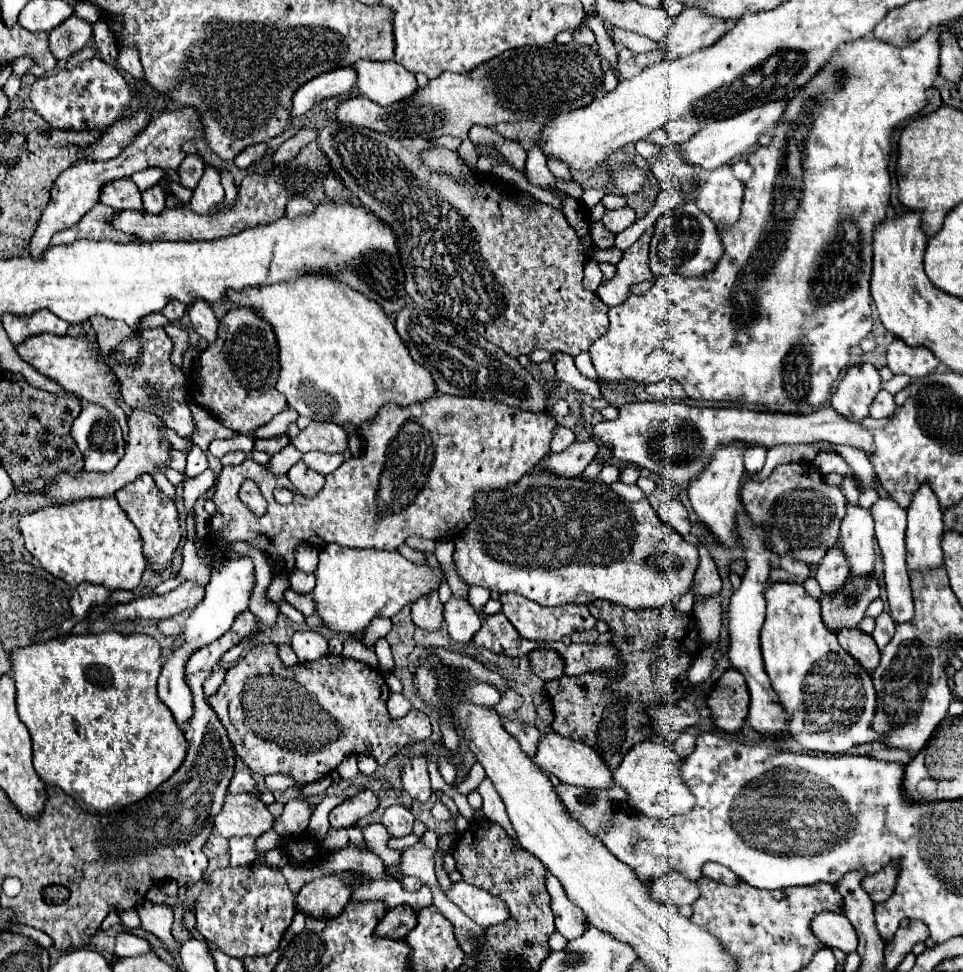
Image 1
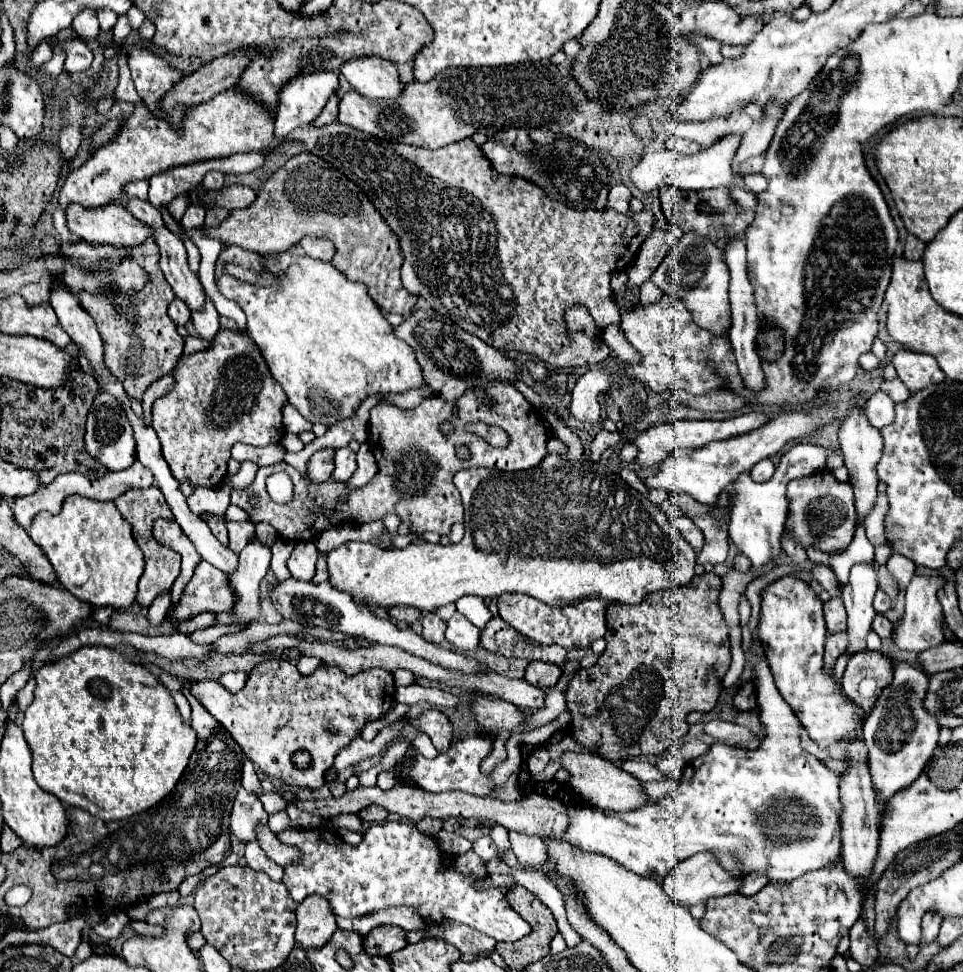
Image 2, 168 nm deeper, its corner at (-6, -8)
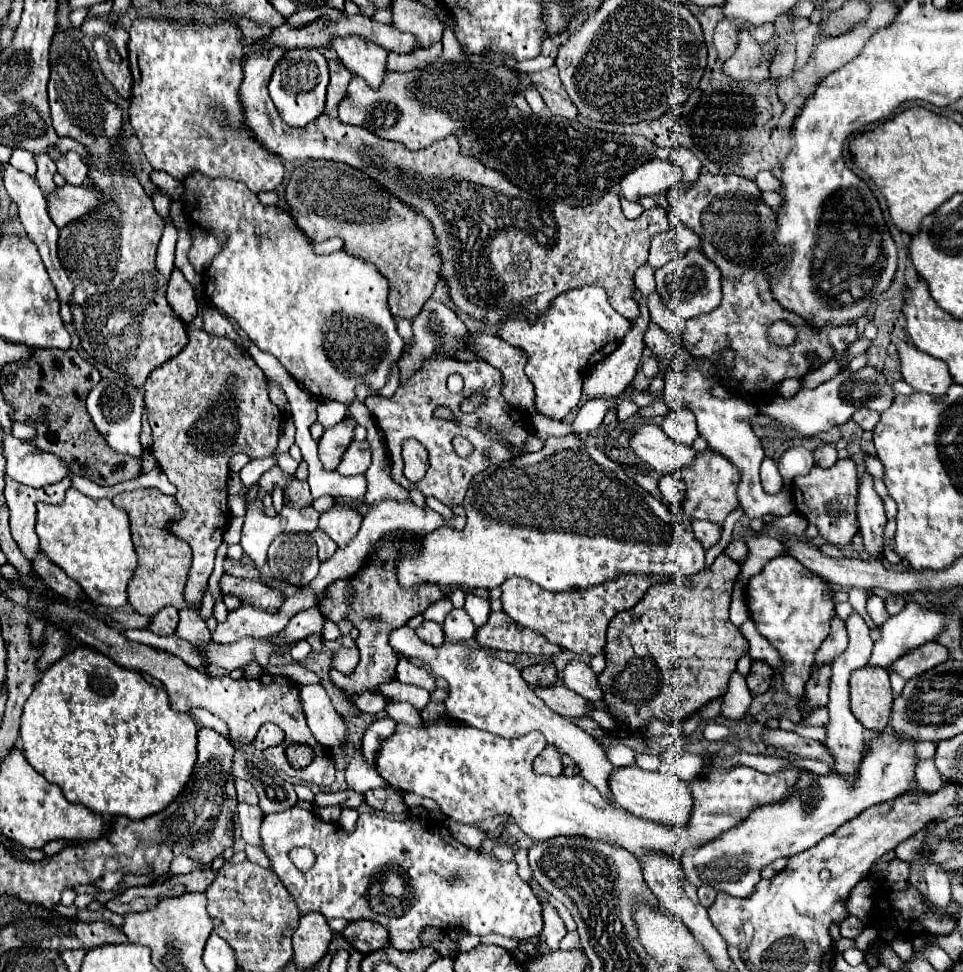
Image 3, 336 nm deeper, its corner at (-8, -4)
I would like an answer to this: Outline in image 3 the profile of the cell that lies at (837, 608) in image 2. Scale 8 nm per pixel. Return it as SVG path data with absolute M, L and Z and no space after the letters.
M834 618L834 620L832 620L832 630L830 630L828 638L824 640L824 644L818 648L812 668L816 670L818 666L832 664L832 662L846 650L846 644L848 644L846 626L844 626L844 622L842 622L840 618Z

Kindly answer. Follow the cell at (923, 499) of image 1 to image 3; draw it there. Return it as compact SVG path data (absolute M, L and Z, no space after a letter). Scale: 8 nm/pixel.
M906 604L906 608L898 616L890 616L882 626L880 626L880 640L874 644L872 658L868 666L872 668L888 668L896 658L904 656L908 650L916 646L924 646L924 642L934 642L944 630L944 612L936 608L920 608L916 604Z

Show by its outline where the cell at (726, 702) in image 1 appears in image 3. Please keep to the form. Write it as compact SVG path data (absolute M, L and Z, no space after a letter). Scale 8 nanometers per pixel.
M754 660L754 662L752 662L752 670L750 670L750 674L746 676L746 682L748 682L750 692L752 692L754 696L756 696L756 694L764 694L764 692L770 688L772 676L774 676L774 670L772 670L764 660Z

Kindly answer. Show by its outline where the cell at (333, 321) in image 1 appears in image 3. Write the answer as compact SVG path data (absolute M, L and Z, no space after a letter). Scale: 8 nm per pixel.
M194 170L184 180L184 190L190 218L224 242L202 276L206 298L220 312L234 318L262 352L276 356L288 374L320 400L338 400L348 406L354 400L354 388L358 384L370 388L382 388L386 384L390 366L400 356L404 342L388 310L388 280L374 264L348 256L344 250L326 256L316 254L310 238L300 234L298 224L288 212L278 206L260 204L258 196L242 182L208 178Z

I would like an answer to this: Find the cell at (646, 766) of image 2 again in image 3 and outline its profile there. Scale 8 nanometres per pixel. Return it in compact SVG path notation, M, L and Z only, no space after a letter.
M614 744L606 750L606 758L616 766L616 768L622 768L622 766L632 766L634 764L634 750L628 748L628 746L622 746L622 744Z

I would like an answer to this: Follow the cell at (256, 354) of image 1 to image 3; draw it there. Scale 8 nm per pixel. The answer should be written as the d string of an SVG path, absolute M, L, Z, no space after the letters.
M188 328L190 342L186 348L174 356L172 360L164 362L160 368L156 368L146 384L144 384L144 400L146 400L146 416L152 428L152 454L156 456L160 470L168 476L168 480L178 488L176 500L180 508L184 508L184 516L170 524L170 532L174 532L178 538L184 538L194 552L188 586L186 586L186 598L190 608L180 612L180 624L176 634L184 640L188 640L200 654L204 648L212 642L210 630L206 628L206 622L198 616L202 606L202 592L208 584L208 578L214 568L214 556L216 548L222 544L222 532L230 520L228 508L226 508L226 482L230 474L230 458L238 452L248 454L250 458L266 458L276 450L280 428L282 428L282 412L270 402L268 388L266 388L266 376L256 366L256 362L240 352L240 348L222 336L210 336L208 332L200 328Z

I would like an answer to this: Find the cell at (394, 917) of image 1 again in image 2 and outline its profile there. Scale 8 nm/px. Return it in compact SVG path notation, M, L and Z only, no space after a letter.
M380 926L366 934L364 946L370 956L390 956L406 946L406 932L400 926Z

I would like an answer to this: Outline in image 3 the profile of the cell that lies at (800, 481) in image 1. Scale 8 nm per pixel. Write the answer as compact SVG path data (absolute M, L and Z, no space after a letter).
M852 458L838 460L832 468L814 466L806 476L794 478L794 492L798 494L798 510L820 528L820 536L836 546L846 546L858 532L856 502L858 502L858 474Z

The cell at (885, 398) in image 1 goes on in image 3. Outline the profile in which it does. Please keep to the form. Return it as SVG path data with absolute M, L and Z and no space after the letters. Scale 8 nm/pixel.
M860 408L854 412L852 420L862 428L862 430L874 430L874 426L878 424L880 420L880 414L874 412L874 410L868 410L868 408Z

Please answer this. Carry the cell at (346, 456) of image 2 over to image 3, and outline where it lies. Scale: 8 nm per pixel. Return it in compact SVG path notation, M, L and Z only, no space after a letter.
M366 440L362 442L352 442L340 462L340 466L336 468L342 476L356 476L356 474L364 474L370 466L370 444Z

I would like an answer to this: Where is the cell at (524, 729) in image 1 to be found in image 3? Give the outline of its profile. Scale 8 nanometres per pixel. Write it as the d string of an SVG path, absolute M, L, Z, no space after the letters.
M546 746L536 758L534 758L534 770L536 774L548 774L548 776L560 776L564 766L562 766L562 758L556 750L556 746Z

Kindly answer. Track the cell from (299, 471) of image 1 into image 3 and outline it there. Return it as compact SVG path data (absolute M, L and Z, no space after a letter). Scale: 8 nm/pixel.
M344 418L334 428L328 428L322 434L322 438L318 442L318 454L320 454L320 460L326 470L336 470L346 448L354 440L354 428L356 428L356 420Z

